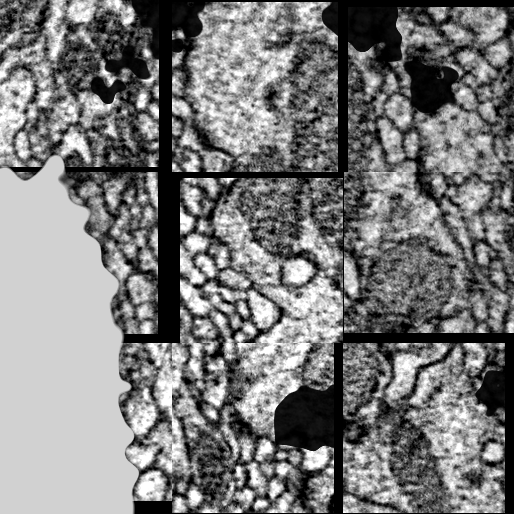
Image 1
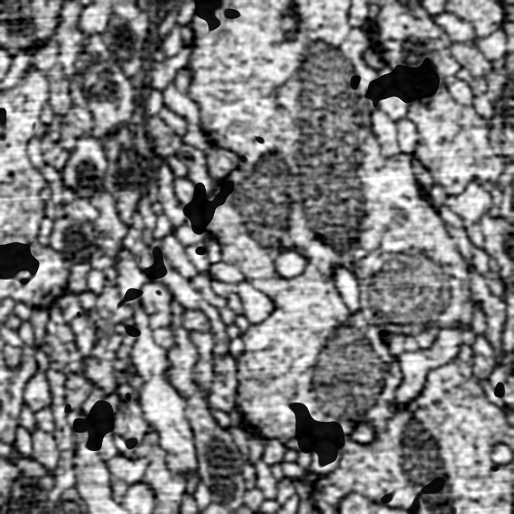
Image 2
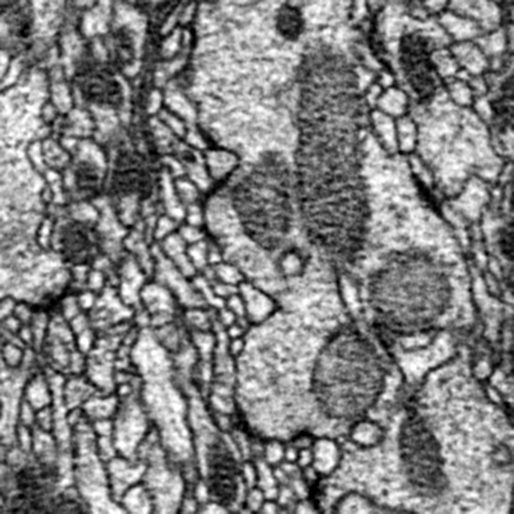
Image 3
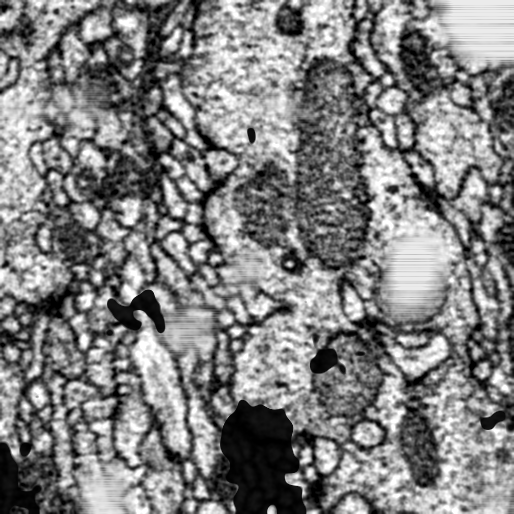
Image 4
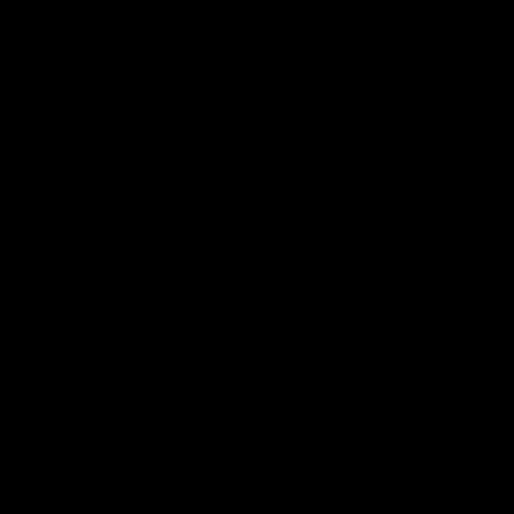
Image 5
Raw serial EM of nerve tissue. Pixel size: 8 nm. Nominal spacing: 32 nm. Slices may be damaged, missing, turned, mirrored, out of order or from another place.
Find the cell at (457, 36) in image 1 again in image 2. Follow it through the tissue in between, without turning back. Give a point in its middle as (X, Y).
(459, 30)

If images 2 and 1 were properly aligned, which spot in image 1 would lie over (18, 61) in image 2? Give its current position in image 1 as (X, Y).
(5, 56)

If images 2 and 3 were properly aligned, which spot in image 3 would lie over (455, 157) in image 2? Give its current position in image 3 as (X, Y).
(455, 157)

